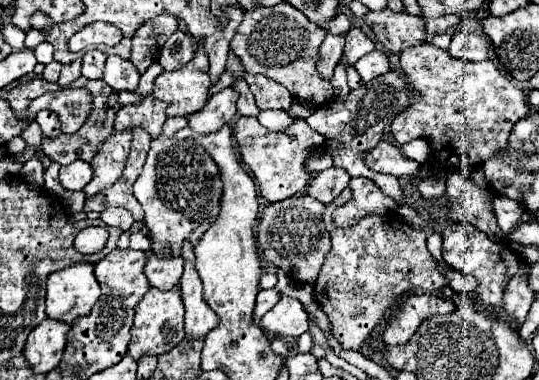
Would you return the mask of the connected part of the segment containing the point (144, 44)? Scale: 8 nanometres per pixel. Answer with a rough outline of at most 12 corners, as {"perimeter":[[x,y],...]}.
{"perimeter":[[177,18],[143,22],[131,40],[131,62],[143,74],[177,30]]}

